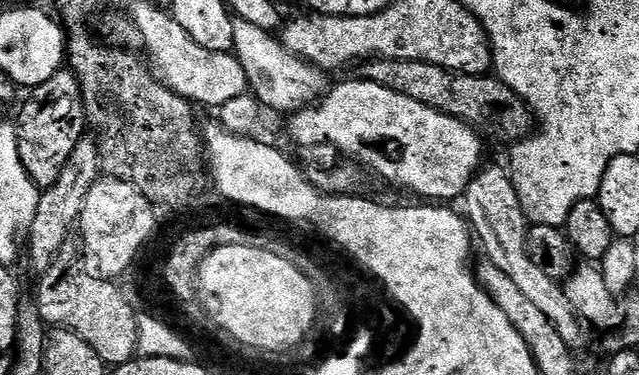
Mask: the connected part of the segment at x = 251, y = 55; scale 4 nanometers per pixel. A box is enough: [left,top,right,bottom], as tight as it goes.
[232,19,328,113]

